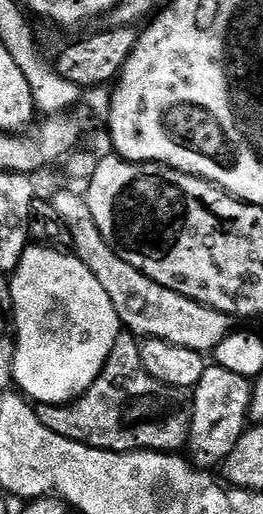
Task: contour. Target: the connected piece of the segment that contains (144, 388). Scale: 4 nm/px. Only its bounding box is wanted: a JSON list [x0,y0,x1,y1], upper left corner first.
[36,342,192,453]

